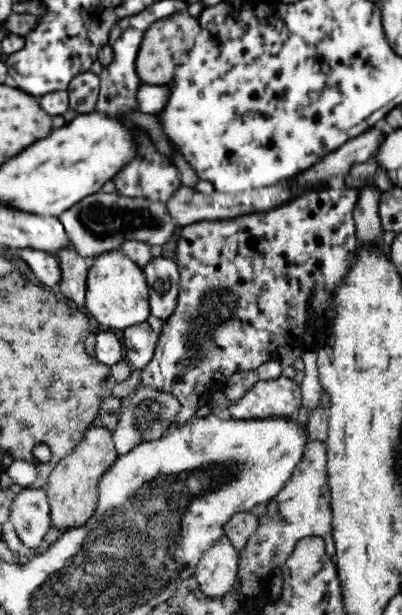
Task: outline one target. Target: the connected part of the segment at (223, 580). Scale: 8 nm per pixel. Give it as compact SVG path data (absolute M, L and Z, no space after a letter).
M228 537L218 538L196 564L195 578L201 591L211 598L220 598L232 591L236 582L239 551Z

